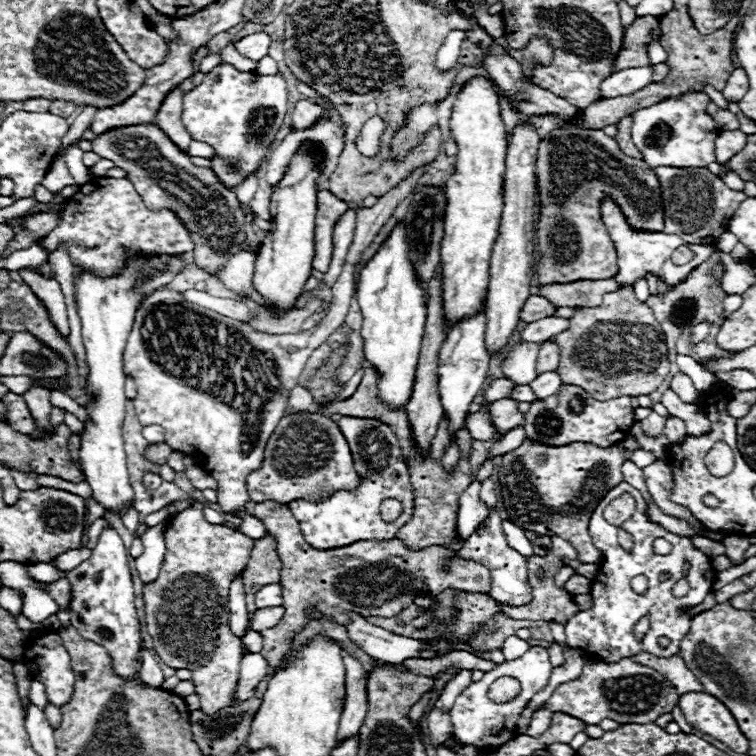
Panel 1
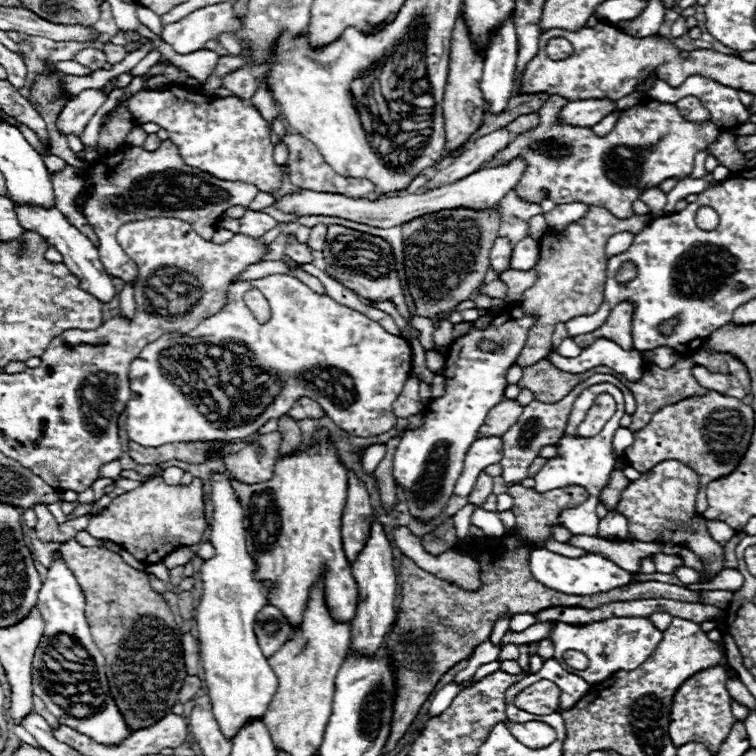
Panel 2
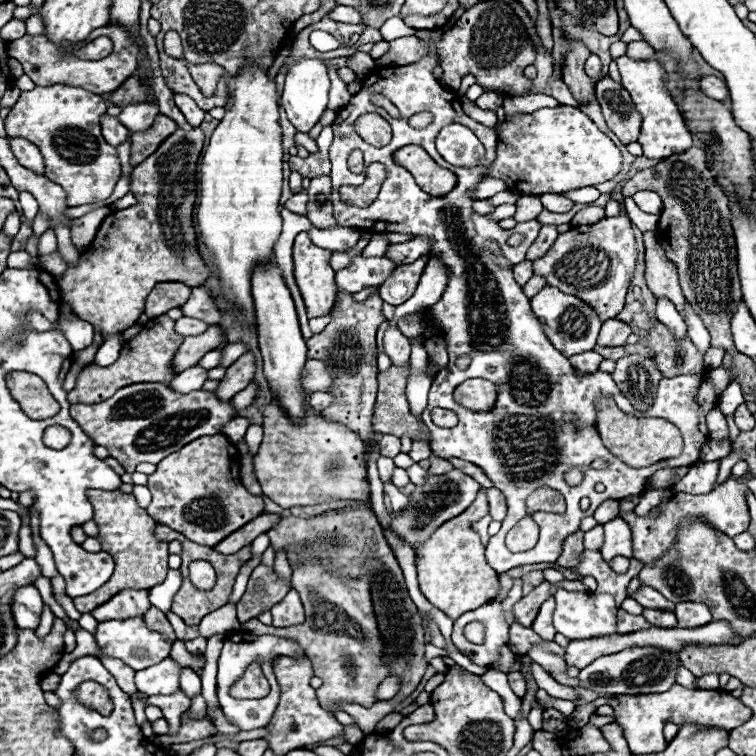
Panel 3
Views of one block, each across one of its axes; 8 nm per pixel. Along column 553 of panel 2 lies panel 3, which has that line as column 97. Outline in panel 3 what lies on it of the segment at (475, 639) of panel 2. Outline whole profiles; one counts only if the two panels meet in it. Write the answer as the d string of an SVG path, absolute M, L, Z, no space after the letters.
M88 490L88 498L94 506L94 522L98 524L98 540L102 542L102 550L108 552L114 562L114 574L110 580L90 596L80 596L74 598L76 608L86 614L92 612L94 608L102 606L108 602L112 596L126 588L134 590L148 590L160 582L164 582L166 572L168 572L168 542L156 540L154 536L154 526L156 522L146 514L144 508L138 506L134 494L124 494L120 490Z

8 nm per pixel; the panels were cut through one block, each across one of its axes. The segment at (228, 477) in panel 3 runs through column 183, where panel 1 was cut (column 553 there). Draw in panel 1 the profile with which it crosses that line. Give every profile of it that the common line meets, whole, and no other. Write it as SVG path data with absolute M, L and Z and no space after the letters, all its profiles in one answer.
M524 442L520 448L508 452L498 466L498 482L508 520L540 536L564 536L576 548L580 562L600 562L600 552L588 534L588 520L606 492L622 482L622 464L622 444L614 444L612 448L596 448L592 444L546 448L536 442Z

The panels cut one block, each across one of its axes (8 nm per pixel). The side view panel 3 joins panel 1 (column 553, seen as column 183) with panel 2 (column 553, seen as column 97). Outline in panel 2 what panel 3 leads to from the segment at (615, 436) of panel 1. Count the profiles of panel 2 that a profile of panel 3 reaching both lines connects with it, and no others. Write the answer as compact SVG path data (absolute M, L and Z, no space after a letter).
M596 374L594 378L588 378L586 382L574 386L574 390L564 396L560 402L554 402L554 404L544 404L544 402L538 402L538 400L532 400L530 404L524 406L524 412L520 414L518 422L508 428L508 432L502 436L504 444L502 444L502 452L504 452L504 460L500 462L502 464L502 478L506 482L522 482L528 474L528 466L532 464L532 460L538 456L538 450L546 444L556 444L566 428L566 422L568 422L568 416L570 416L570 400L576 400L580 396L580 392L584 392L584 388L590 388L592 384L602 384L602 382L608 382L608 384L616 384L616 388L620 388L620 392L624 394L624 400L626 400L626 412L632 414L634 408L636 408L636 402L634 402L634 396L632 392L614 376L610 374Z

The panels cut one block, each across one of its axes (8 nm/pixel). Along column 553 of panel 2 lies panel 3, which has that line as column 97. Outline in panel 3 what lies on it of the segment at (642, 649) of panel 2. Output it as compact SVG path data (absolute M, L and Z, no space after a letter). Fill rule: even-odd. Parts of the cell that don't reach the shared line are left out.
M128 618L128 620L108 620L108 622L100 622L96 628L96 642L100 646L100 650L108 656L120 658L124 660L128 666L132 666L134 670L144 670L160 660L164 660L166 656L170 656L170 648L172 644L160 636L158 632L152 632L146 628L142 618ZM140 652L144 652L144 656L138 656Z

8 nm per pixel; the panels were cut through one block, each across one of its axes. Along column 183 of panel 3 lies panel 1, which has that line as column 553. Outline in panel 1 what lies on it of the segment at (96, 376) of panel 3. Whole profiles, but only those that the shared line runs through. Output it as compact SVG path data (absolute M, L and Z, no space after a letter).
M620 286L616 292L604 294L602 304L596 308L576 308L574 316L570 316L568 322L570 322L568 330L550 338L560 348L560 362L558 362L556 372L560 374L562 384L580 386L590 396L596 396L598 400L610 400L616 396L650 394L658 390L658 386L664 382L670 368L666 336L662 332L662 326L654 318L652 308L646 302L636 300L632 286Z

